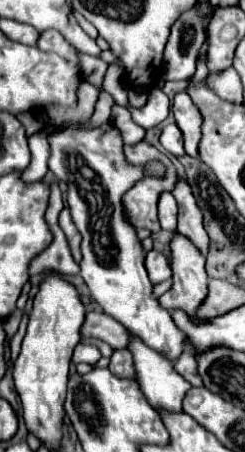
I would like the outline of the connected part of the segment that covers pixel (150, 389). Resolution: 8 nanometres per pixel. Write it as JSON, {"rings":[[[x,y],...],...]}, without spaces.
{"rings":[[[134,336],[134,346],[130,346],[136,366],[136,380],[154,408],[182,412],[182,398],[190,390],[190,384],[174,370],[172,362],[150,350],[142,340]]]}

